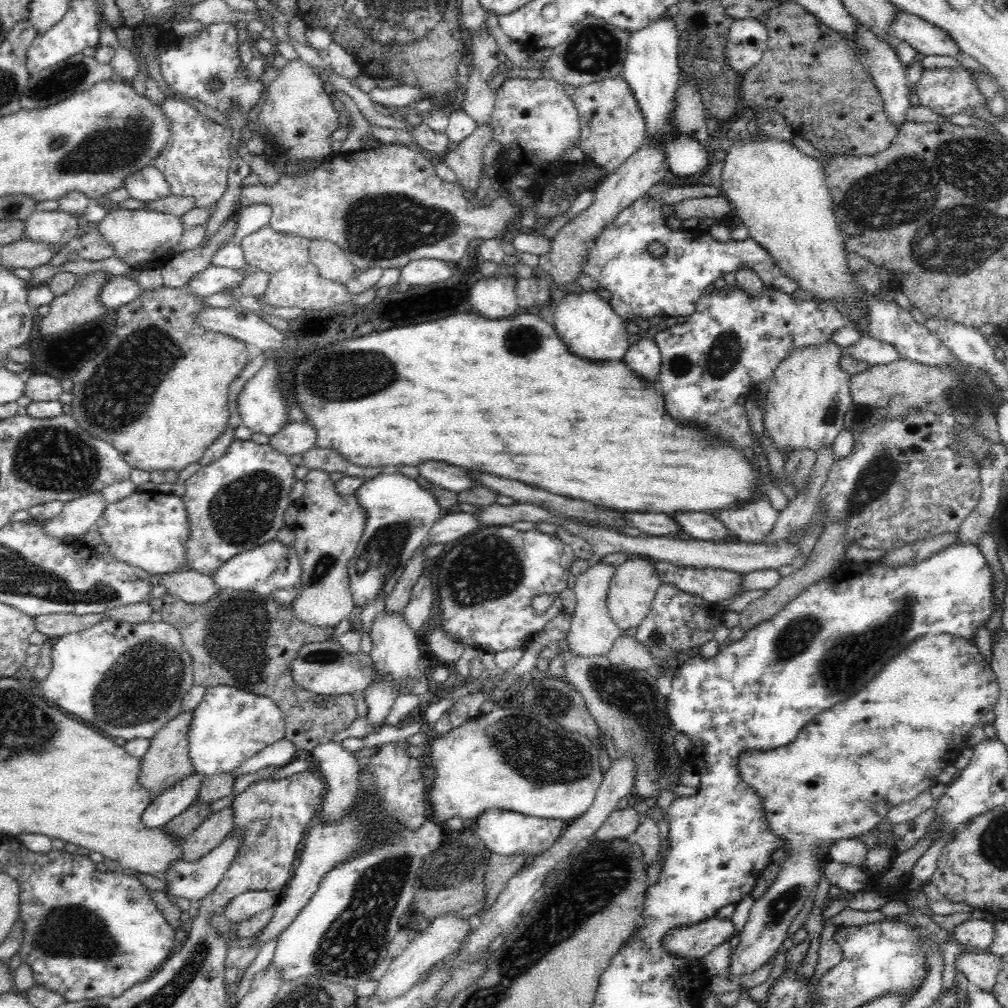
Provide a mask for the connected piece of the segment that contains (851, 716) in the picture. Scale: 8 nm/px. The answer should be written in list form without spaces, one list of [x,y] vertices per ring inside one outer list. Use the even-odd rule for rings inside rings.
[[[932,633],[924,634],[924,636],[918,636],[916,640],[912,640],[912,644],[908,644],[908,648],[904,648],[904,652],[897,653],[893,660],[885,666],[884,669],[878,672],[878,676],[874,676],[872,680],[868,681],[868,684],[864,685],[864,688],[860,688],[854,696],[850,696],[848,700],[840,702],[824,710],[814,716],[812,720],[804,725],[804,728],[796,736],[796,740],[792,740],[790,744],[780,746],[780,748],[772,748],[772,750],[766,750],[766,752],[758,752],[757,750],[748,750],[742,752],[738,758],[738,771],[740,771],[740,777],[746,781],[746,783],[752,785],[760,799],[762,799],[762,807],[766,811],[766,819],[768,819],[768,828],[772,829],[784,844],[781,847],[784,848],[787,858],[785,862],[782,862],[777,880],[766,890],[766,893],[755,900],[754,905],[751,908],[750,916],[747,919],[746,925],[742,932],[738,933],[740,936],[740,944],[736,946],[729,956],[729,974],[731,978],[738,979],[744,974],[754,974],[756,970],[760,970],[764,964],[771,962],[771,956],[774,956],[782,943],[787,938],[788,929],[792,923],[792,920],[803,909],[804,902],[817,890],[818,884],[821,879],[821,868],[819,865],[819,858],[821,861],[825,855],[825,850],[820,845],[827,840],[833,840],[836,842],[840,839],[858,838],[860,834],[864,834],[873,828],[876,828],[882,820],[887,818],[887,812],[900,803],[912,800],[916,798],[920,792],[928,790],[938,784],[938,776],[942,774],[945,767],[952,765],[956,758],[960,755],[961,751],[967,747],[968,732],[974,728],[979,722],[980,718],[985,714],[988,714],[990,710],[996,706],[999,698],[999,686],[994,672],[991,670],[991,665],[983,659],[983,656],[979,653],[977,646],[960,638],[959,636],[952,636],[951,634],[944,633]]]

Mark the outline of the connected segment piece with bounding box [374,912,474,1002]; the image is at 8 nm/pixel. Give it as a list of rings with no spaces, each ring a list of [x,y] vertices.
[[[448,912],[448,914],[442,913],[431,921],[426,930],[418,932],[414,940],[407,944],[405,951],[393,958],[390,966],[381,976],[377,990],[374,992],[374,996],[377,996],[380,1002],[404,996],[405,992],[426,975],[437,962],[440,962],[440,960],[445,959],[449,955],[452,955],[455,950],[458,950],[464,938],[474,928],[473,922],[470,919],[457,916],[452,912]]]

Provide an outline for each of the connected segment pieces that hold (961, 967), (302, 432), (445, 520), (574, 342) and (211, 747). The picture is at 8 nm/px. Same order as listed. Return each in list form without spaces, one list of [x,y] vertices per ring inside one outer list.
[[[960,953],[955,958],[956,972],[963,972],[968,982],[976,984],[983,991],[988,991],[996,986],[996,976],[1000,972],[1000,957],[990,953]]]
[[[292,422],[274,436],[269,436],[269,446],[279,454],[296,456],[316,445],[316,428],[304,422]]]
[[[463,511],[456,513],[443,513],[439,521],[428,533],[428,544],[446,544],[459,540],[462,536],[474,533],[481,527],[479,518],[475,514]]]
[[[585,290],[578,294],[568,293],[561,298],[551,298],[551,308],[553,308],[553,322],[555,331],[560,337],[560,340],[572,351],[582,358],[588,360],[610,360],[622,361],[626,351],[630,346],[628,343],[628,332],[626,331],[626,321],[616,314],[609,302],[605,302],[597,293],[597,290]]]
[[[212,685],[206,688],[202,700],[192,711],[192,724],[188,728],[188,755],[192,759],[194,773],[200,773],[205,777],[219,775],[233,771],[266,746],[284,738],[285,716],[271,698],[246,692],[232,685]]]

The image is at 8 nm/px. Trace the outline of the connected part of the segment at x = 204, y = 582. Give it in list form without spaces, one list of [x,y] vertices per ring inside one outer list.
[[[182,568],[154,578],[155,583],[164,586],[167,593],[188,604],[208,602],[220,589],[212,577],[194,569]]]

